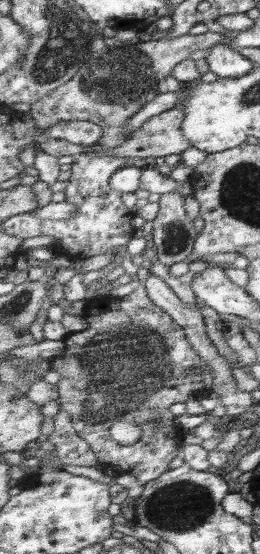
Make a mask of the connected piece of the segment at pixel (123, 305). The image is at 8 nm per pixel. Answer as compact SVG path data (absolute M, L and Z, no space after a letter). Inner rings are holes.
M143 284L121 299L106 296L91 300L86 306L84 318L90 326L86 330L70 333L65 339L65 351L48 359L51 368L61 375L57 383L61 394L60 407L70 413L76 432L87 441L101 463L117 467L122 473L130 473L137 477L139 485L147 485L170 470L171 461L181 456L177 449L187 440L186 431L173 421L175 415L171 413L171 405L185 403L192 395L211 392L213 383L206 390L203 381L195 383L193 379L187 379L191 369L203 366L203 359L192 346L186 331L166 311L155 305ZM151 418L158 425L150 425L147 421ZM121 419L145 426L144 434L133 445L123 445L111 433L114 423Z

